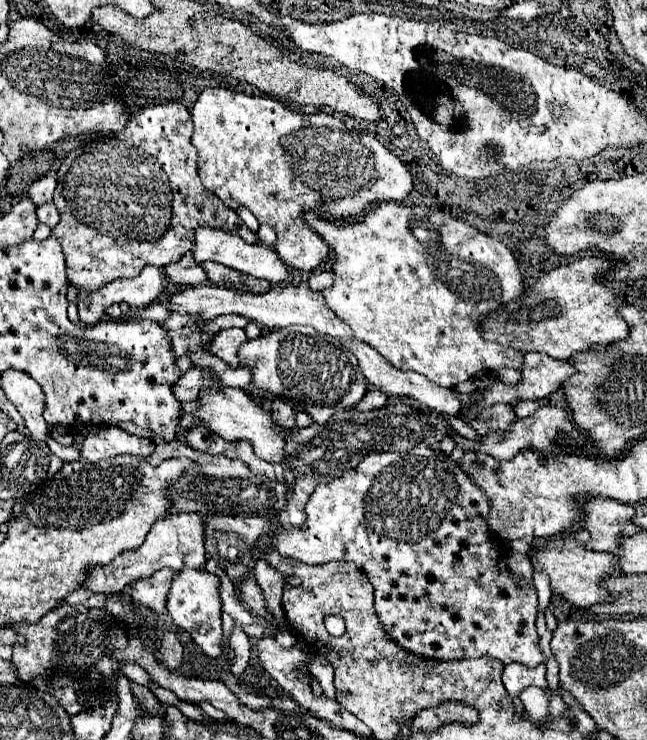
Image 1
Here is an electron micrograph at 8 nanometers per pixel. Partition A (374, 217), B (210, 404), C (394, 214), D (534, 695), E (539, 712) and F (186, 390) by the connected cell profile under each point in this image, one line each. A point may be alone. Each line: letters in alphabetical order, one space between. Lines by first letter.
A C
B
D E
F

